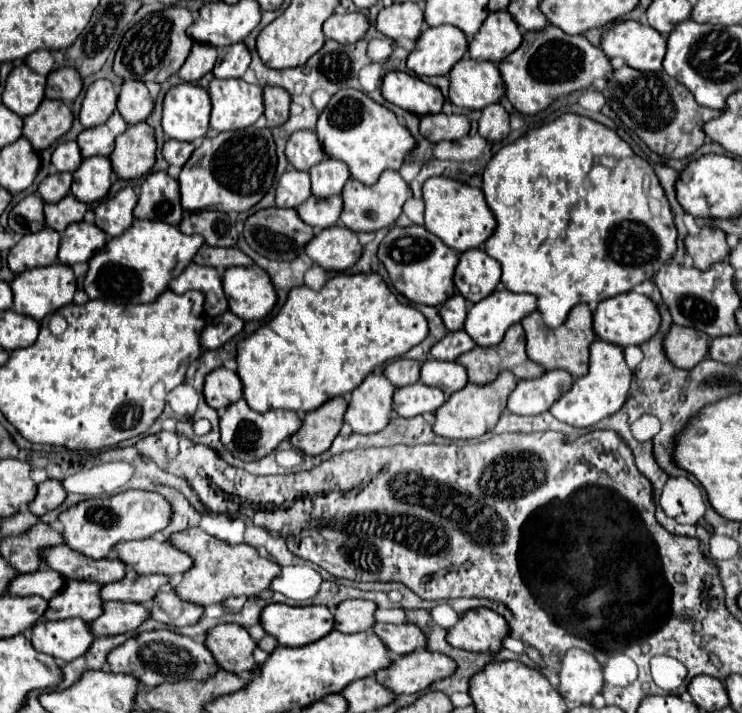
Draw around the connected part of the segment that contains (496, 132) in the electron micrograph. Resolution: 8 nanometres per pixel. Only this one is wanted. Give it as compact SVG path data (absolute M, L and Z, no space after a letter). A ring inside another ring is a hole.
M492 103L482 109L482 117L478 121L478 133L488 141L500 141L510 133L508 113L500 103Z

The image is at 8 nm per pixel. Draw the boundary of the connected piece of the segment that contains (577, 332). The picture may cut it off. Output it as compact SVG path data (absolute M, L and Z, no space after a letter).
M586 303L574 305L572 311L568 313L568 319L564 321L564 325L560 325L556 329L544 327L544 321L540 319L538 311L530 313L520 323L526 331L526 353L534 363L542 365L546 371L564 369L574 377L588 373L588 357L590 357L588 347L594 341L594 329L592 329L592 311L588 309Z

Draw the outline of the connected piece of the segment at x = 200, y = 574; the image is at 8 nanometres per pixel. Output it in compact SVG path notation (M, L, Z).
M196 527L192 531L184 531L184 535L172 535L170 541L174 543L174 547L180 547L184 553L188 553L194 559L194 567L188 573L184 573L184 579L176 587L176 593L182 599L188 599L188 601L194 601L200 605L220 603L228 597L254 599L262 591L268 591L272 579L276 579L276 575L280 575L280 565L272 563L270 559L260 557L254 547L250 547L246 543L242 543L242 545L224 543L224 541L208 535L200 527Z

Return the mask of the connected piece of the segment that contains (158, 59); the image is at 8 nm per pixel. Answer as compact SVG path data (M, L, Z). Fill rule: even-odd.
M166 7L164 11L150 13L134 27L130 27L116 51L114 57L114 73L122 79L140 79L144 83L156 81L164 83L170 75L178 73L182 63L186 61L192 39L186 35L188 25L194 21L192 13L184 7Z

